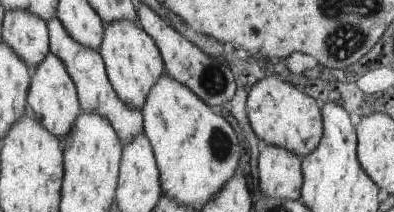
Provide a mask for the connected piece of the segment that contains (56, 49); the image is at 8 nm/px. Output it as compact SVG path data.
M52 17L46 23L48 36L51 36L51 53L62 60L69 76L74 81L80 110L100 114L106 118L124 144L128 144L140 133L143 134L142 112L125 105L114 94L107 79L106 65L103 63L103 57L99 55L99 52L76 42L56 17Z

